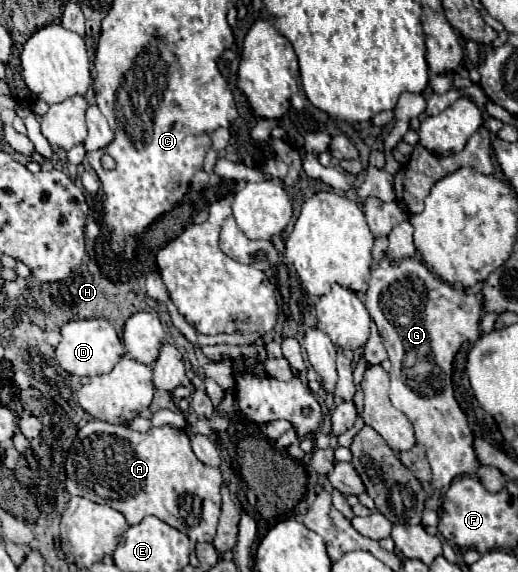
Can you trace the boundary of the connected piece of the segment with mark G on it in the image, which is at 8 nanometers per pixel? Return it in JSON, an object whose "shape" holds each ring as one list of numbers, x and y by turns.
{"shape":[[385,256,379,264,371,270,369,290,365,306,373,318,373,322,379,328,379,334,383,338,383,344,389,352,389,360,393,364,389,376,391,376,391,388,389,398,395,408,399,408,413,424,417,444,423,444,427,450,429,466,431,466,431,486,445,490,449,488,451,480,457,476,475,476,479,468,479,460,473,450,473,432,467,426,467,418,463,410,459,408,455,396,453,396,453,384,451,384,451,370,453,370,453,358,463,342,475,342,481,336,479,322,483,316,483,296,481,294,465,294,463,290,455,290,447,282,439,280,421,260,417,258,405,258,401,264,393,266,389,258]]}

